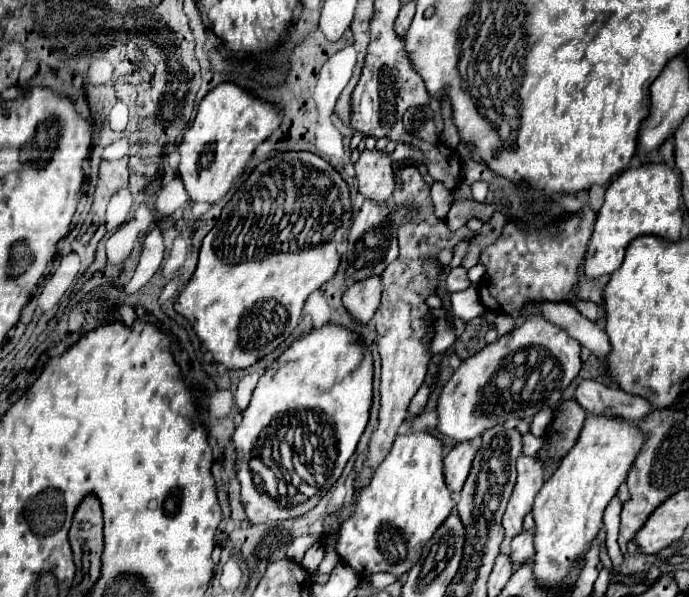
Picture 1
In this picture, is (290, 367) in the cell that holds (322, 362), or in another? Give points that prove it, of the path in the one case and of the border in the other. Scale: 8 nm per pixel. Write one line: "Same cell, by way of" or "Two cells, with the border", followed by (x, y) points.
Same cell, by way of (310, 373)

